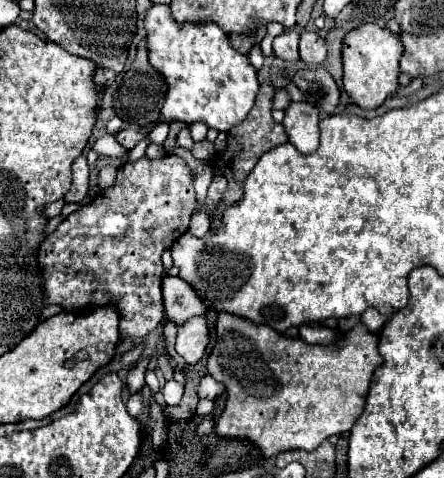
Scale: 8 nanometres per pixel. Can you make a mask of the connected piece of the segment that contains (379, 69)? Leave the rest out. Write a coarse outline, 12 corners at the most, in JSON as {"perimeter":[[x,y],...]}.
{"perimeter":[[364,23],[344,37],[344,89],[378,109],[398,89],[404,45]]}

